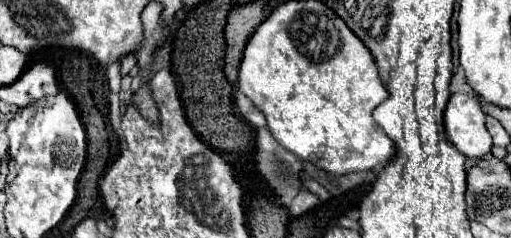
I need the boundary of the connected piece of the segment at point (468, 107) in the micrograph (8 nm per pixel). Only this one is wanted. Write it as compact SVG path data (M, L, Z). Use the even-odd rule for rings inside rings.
M451 94L445 110L445 132L467 158L483 158L491 150L485 112L475 94Z

